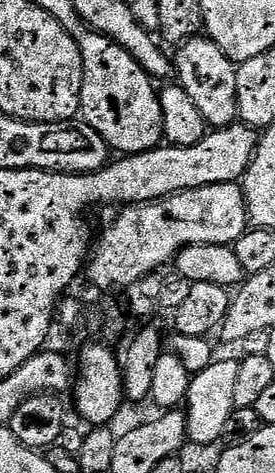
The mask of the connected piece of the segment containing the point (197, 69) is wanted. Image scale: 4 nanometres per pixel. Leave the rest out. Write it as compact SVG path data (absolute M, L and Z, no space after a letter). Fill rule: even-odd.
M210 39L190 40L179 53L181 84L193 99L197 111L206 119L212 130L222 131L234 126L239 118L239 69Z

